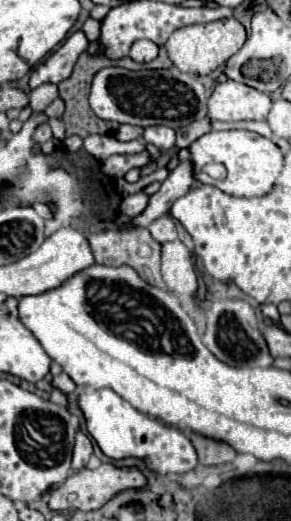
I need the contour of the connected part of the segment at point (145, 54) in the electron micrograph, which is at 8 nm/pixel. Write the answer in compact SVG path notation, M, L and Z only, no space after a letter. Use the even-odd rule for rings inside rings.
M136 41L130 47L130 59L136 63L150 63L158 57L158 45L154 45L152 41Z

